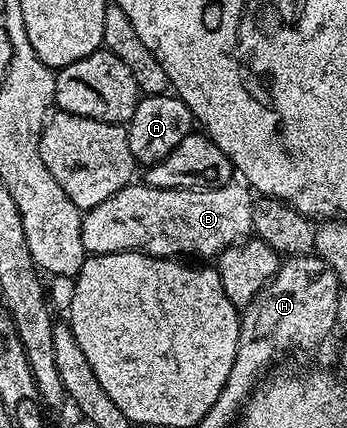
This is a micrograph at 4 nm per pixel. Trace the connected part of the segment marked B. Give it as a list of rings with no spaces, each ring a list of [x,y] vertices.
[[[131,181],[127,183],[124,189],[112,193],[112,197],[108,197],[108,201],[100,201],[100,205],[89,208],[89,210],[83,214],[80,237],[84,241],[84,249],[90,255],[111,255],[112,253],[120,253],[121,251],[145,251],[147,255],[156,255],[159,257],[190,257],[186,255],[203,255],[203,257],[206,258],[203,260],[210,261],[218,256],[224,248],[232,247],[235,243],[245,240],[247,236],[253,232],[255,200],[253,198],[250,199],[249,194],[251,195],[251,192],[238,181],[231,181],[224,184],[222,187],[203,187],[201,189],[183,189],[180,187],[176,189],[160,189],[159,187],[150,187],[145,181]]]

